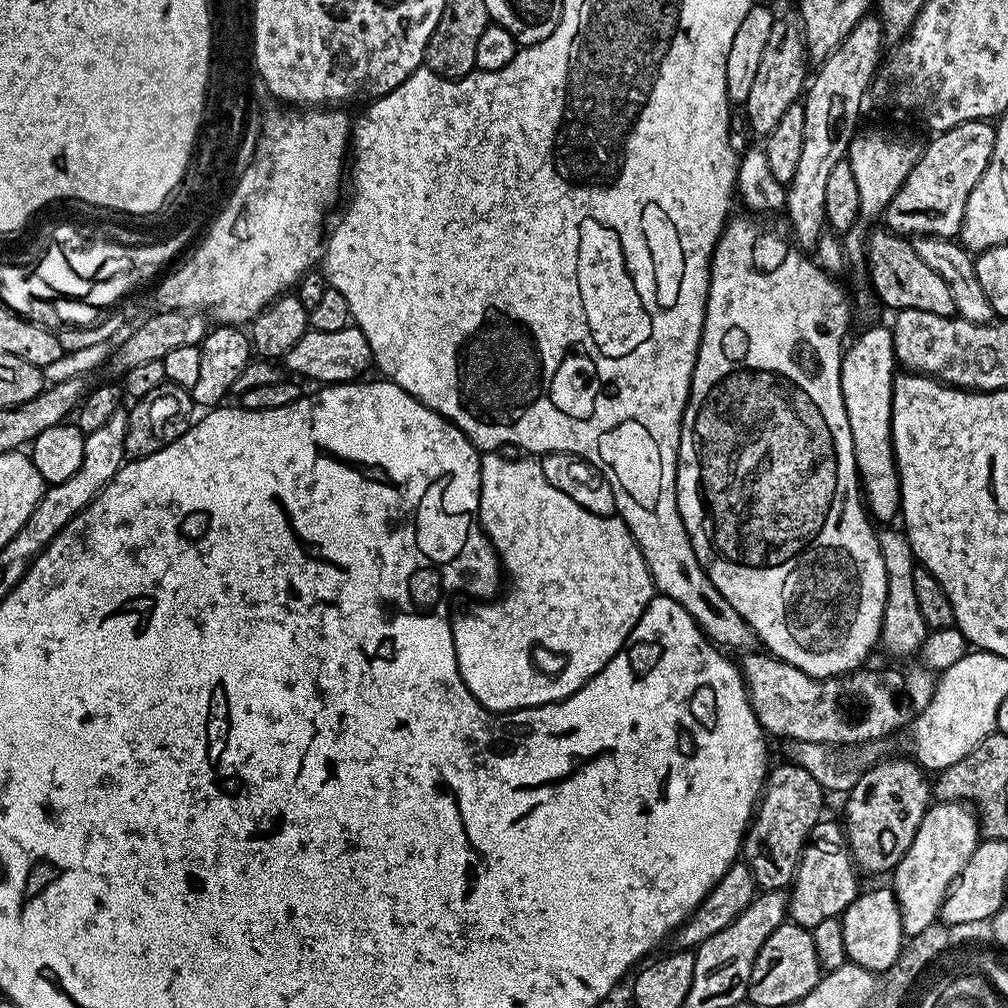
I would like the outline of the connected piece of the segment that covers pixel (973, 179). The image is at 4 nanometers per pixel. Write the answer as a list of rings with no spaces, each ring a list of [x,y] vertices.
[[[986,120],[962,122],[950,130],[933,135],[932,141],[917,155],[916,165],[910,170],[906,182],[882,213],[883,227],[897,236],[959,237],[964,221],[966,198],[982,178],[994,154],[995,127]]]

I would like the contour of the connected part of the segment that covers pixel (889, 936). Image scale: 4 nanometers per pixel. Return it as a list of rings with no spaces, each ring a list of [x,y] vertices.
[[[891,887],[876,888],[873,892],[861,891],[844,915],[839,917],[842,926],[842,942],[846,942],[846,954],[851,963],[866,970],[883,974],[900,957],[900,949],[906,943],[900,907]]]

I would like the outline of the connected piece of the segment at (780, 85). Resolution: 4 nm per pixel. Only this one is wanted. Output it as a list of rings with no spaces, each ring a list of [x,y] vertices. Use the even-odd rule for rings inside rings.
[[[777,18],[774,22],[770,30],[770,39],[766,46],[762,46],[762,62],[758,65],[758,75],[754,77],[750,94],[742,105],[742,111],[748,115],[749,126],[760,135],[760,138],[767,138],[774,130],[774,126],[778,126],[782,114],[786,114],[786,110],[801,99],[810,76],[810,68],[806,63],[804,33],[801,25],[793,20]]]

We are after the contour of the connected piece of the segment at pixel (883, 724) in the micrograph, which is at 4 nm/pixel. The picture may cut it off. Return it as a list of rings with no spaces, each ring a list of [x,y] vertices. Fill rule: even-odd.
[[[762,650],[743,653],[739,657],[738,667],[744,678],[744,687],[748,689],[748,701],[752,704],[761,728],[769,737],[801,739],[802,742],[835,746],[862,744],[870,742],[871,739],[886,738],[899,733],[899,728],[907,729],[912,720],[926,710],[935,692],[937,681],[937,677],[924,666],[908,668],[905,672],[900,668],[888,668],[885,672],[857,670],[835,678],[817,678]],[[851,696],[856,699],[856,704],[860,707],[860,713],[853,720],[851,710],[844,708],[844,700],[850,699]]]

